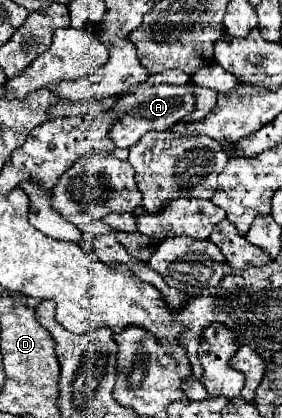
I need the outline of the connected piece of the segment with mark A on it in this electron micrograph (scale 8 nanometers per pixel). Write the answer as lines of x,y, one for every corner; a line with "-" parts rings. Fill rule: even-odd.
152,85
144,89
136,89
132,93
120,95
112,107
106,111
118,113
118,119
112,123
108,137
116,143
116,147
132,147
140,137
150,131
166,131
178,121
182,121
188,113
194,111
194,95
188,85

